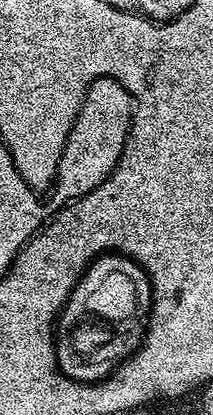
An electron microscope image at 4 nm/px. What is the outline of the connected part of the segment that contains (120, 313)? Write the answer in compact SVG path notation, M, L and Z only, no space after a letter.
M102 255L75 285L57 320L56 362L68 379L99 382L139 347L152 305L152 288L145 271L124 255Z

